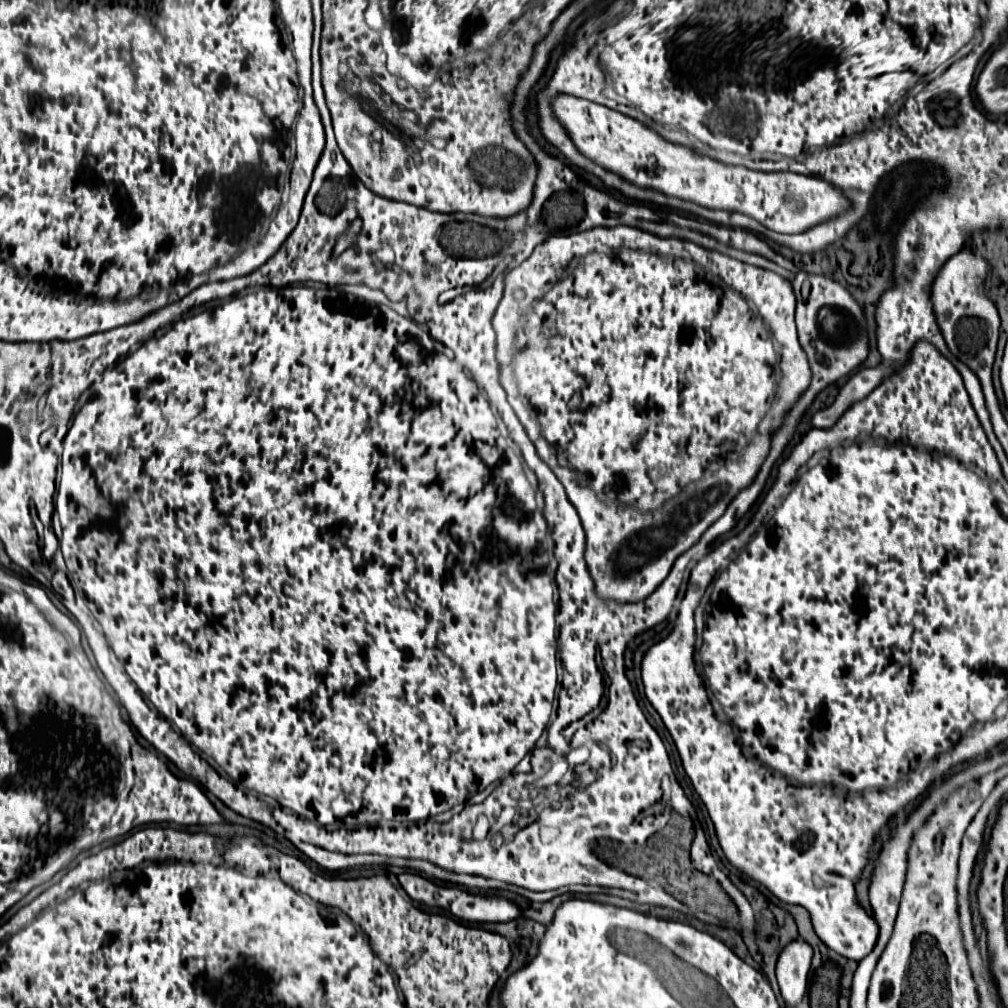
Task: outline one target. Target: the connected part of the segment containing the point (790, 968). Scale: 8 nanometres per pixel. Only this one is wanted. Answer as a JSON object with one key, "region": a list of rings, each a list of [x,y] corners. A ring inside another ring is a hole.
{"region":[[[803,939],[791,941],[779,955],[777,981],[779,981],[779,989],[783,991],[783,1001],[791,1007],[797,1005],[807,991],[811,957],[813,957],[813,949]]]}

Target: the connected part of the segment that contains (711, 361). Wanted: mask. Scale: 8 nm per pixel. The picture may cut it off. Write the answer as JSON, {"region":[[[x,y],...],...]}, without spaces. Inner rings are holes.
{"region":[[[625,225],[613,229],[597,227],[569,235],[550,235],[533,250],[527,261],[523,261],[519,267],[511,269],[505,275],[503,299],[491,319],[493,329],[497,333],[497,363],[501,373],[499,383],[505,389],[507,401],[517,413],[529,439],[537,445],[537,449],[551,451],[549,465],[553,467],[557,479],[565,485],[569,501],[581,517],[585,529],[585,563],[595,583],[595,593],[603,601],[639,603],[647,599],[667,579],[675,559],[687,549],[691,549],[701,539],[701,535],[725,513],[727,505],[735,499],[735,495],[749,487],[755,479],[755,473],[765,461],[765,453],[757,451],[757,443],[769,445],[771,431],[783,423],[783,415],[811,385],[809,361],[803,347],[799,347],[795,324],[796,301],[791,283],[773,271],[741,263],[729,255],[723,255],[713,249],[703,249],[701,245],[695,245],[691,241],[663,239]],[[583,235],[589,235],[589,241],[583,241]]]}

